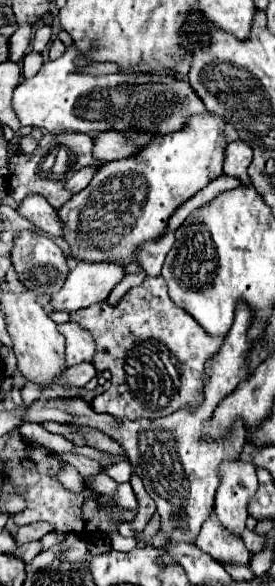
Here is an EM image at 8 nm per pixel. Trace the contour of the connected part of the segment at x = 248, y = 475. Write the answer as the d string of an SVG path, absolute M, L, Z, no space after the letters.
M227 461L219 467L221 485L215 495L215 515L221 525L241 537L247 521L247 505L257 491L257 475L253 463Z

